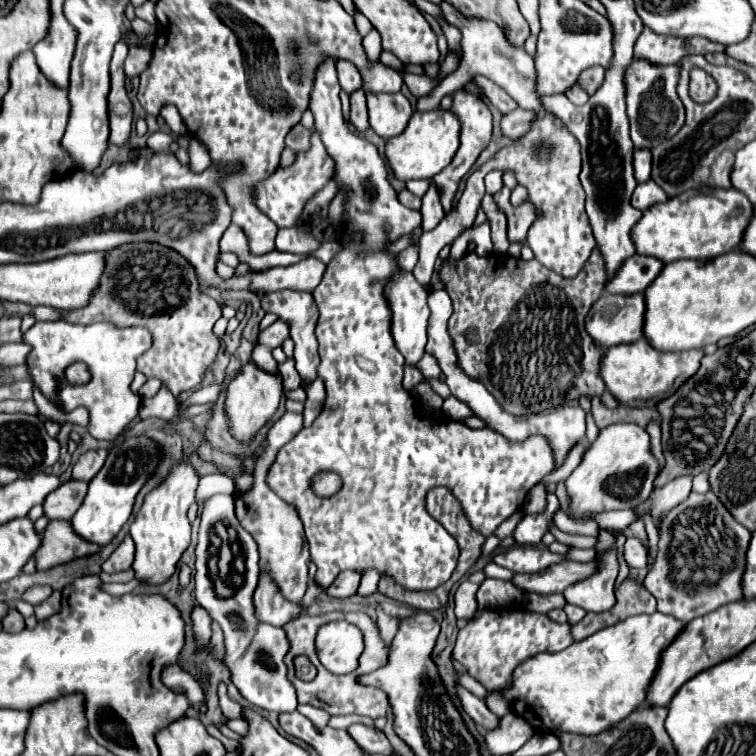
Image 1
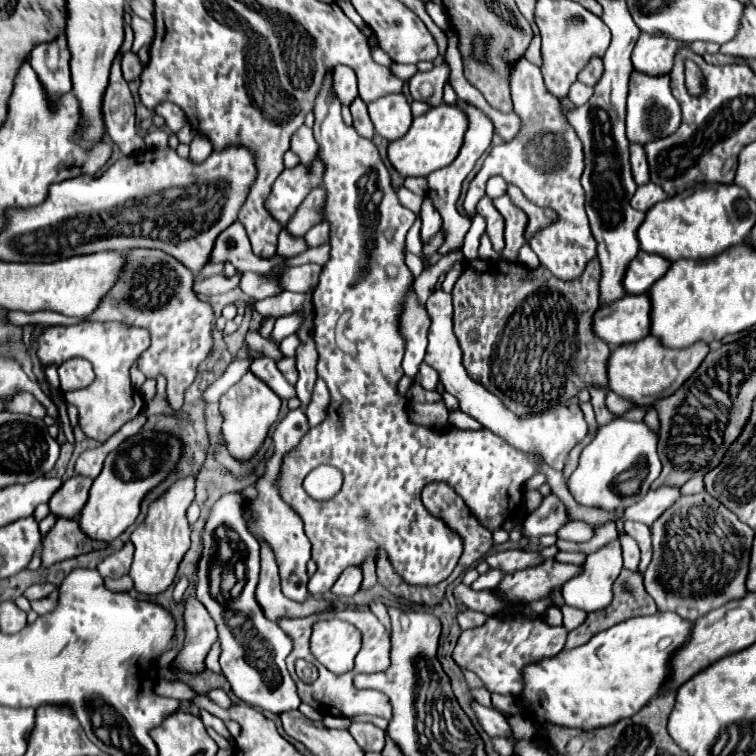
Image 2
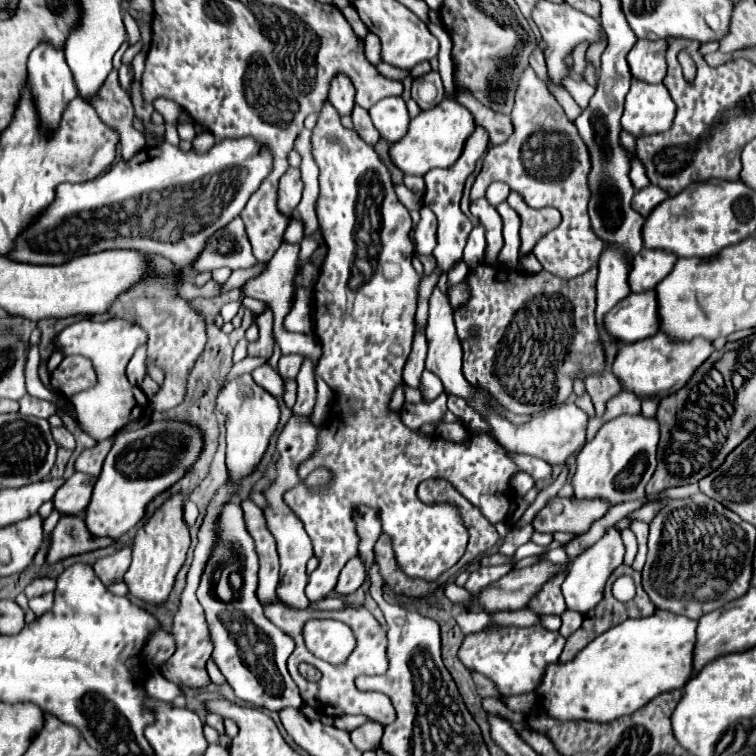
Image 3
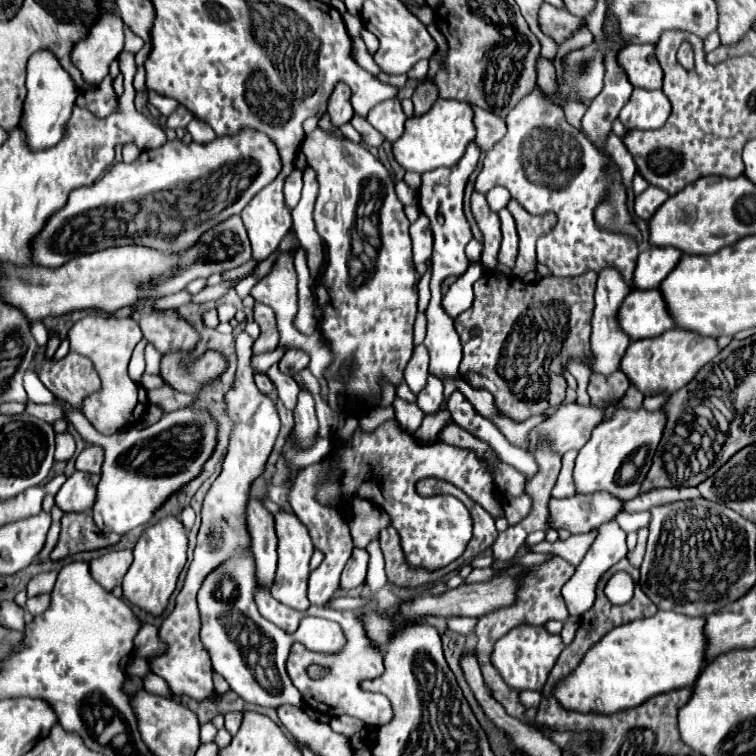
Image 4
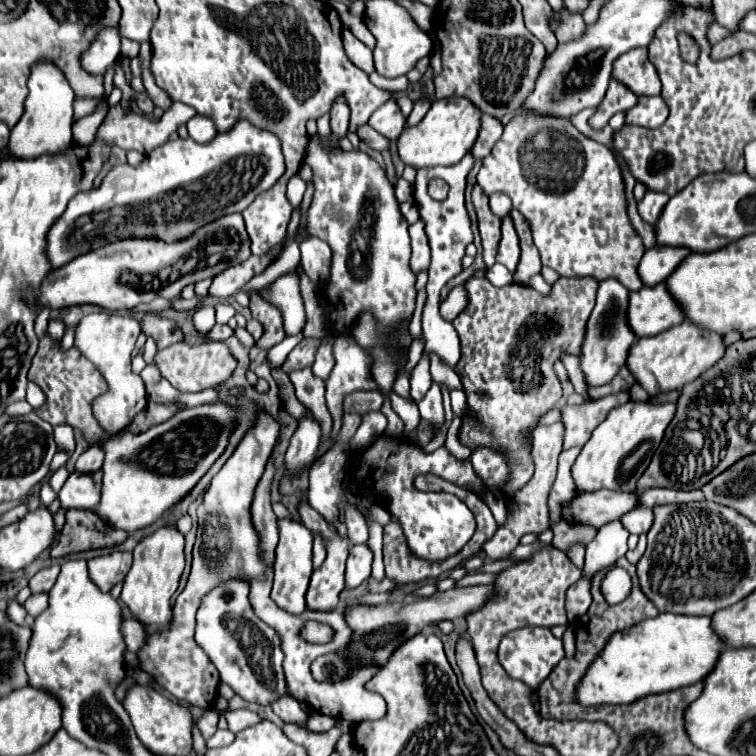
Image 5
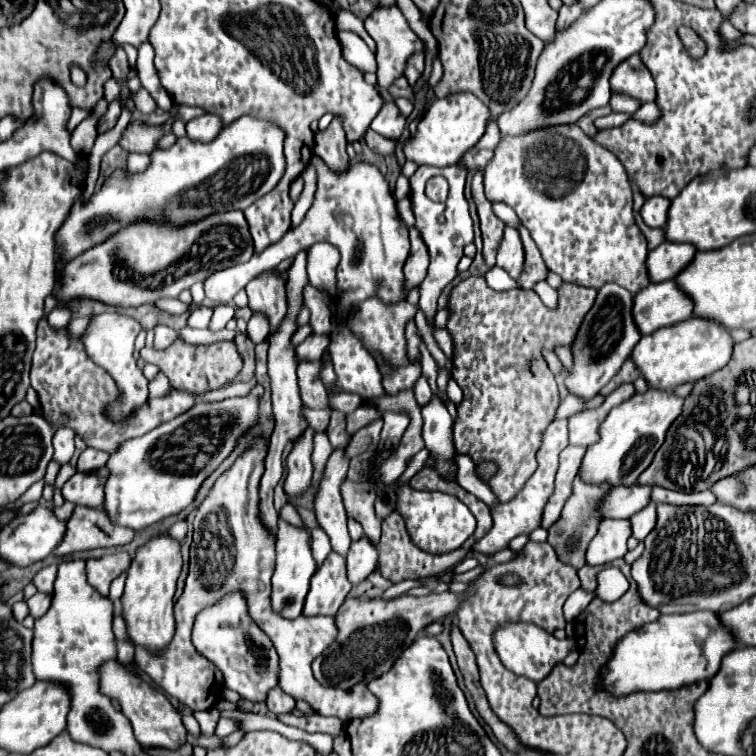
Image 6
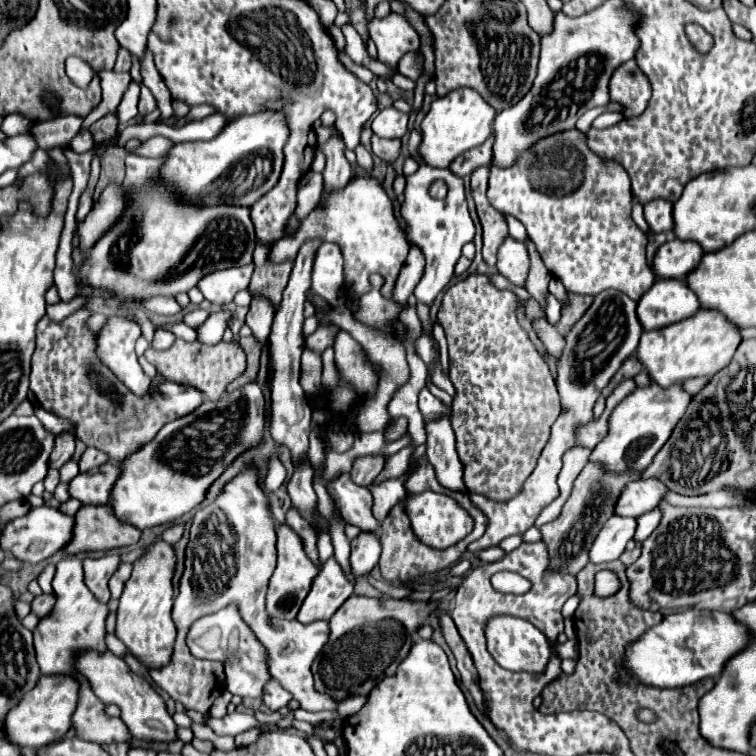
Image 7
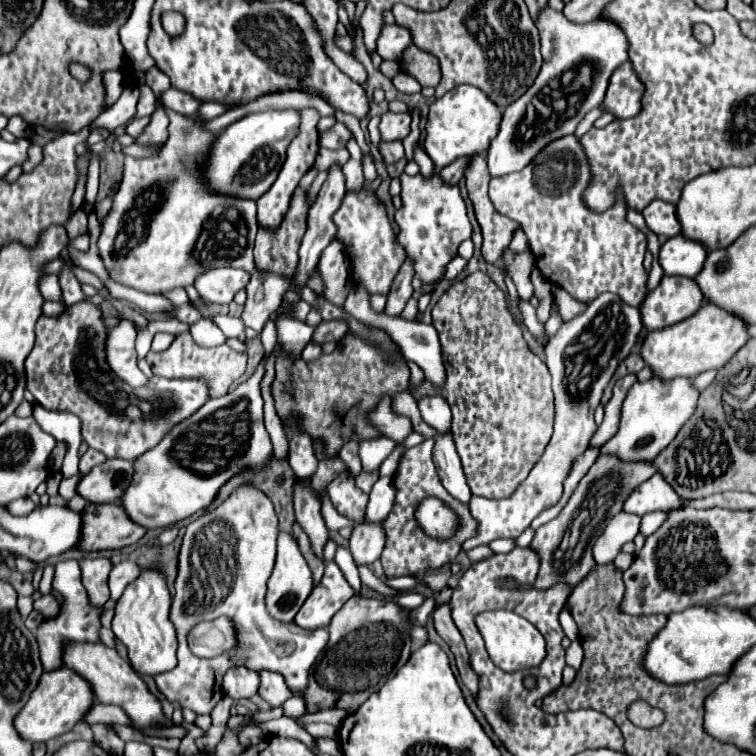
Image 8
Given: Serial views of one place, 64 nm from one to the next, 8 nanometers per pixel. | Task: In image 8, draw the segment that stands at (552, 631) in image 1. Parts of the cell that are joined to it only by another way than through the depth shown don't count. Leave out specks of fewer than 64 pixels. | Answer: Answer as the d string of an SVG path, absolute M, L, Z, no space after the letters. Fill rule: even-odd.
M494 610L494 612L484 612L476 616L476 626L486 642L486 650L492 658L492 662L506 670L506 672L516 672L516 670L526 670L526 668L536 668L544 660L544 638L540 632L530 624L526 618L510 612L510 610ZM572 642L568 648L566 648L566 662L570 664L570 666L574 666L576 670L578 670L578 666L582 664L582 648L580 648L580 644L578 642Z

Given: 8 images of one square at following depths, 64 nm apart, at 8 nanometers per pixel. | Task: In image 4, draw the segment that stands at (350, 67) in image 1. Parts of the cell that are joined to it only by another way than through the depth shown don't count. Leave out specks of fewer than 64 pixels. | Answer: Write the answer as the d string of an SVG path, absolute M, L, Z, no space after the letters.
M336 84L330 100L328 100L328 114L336 126L348 122L354 114L350 104L350 88L346 84Z

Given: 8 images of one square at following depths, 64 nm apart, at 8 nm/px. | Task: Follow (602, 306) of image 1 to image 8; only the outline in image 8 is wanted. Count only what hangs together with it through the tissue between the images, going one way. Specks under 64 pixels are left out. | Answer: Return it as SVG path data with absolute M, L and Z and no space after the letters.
M664 276L640 306L646 330L660 330L692 316L704 302L694 280Z

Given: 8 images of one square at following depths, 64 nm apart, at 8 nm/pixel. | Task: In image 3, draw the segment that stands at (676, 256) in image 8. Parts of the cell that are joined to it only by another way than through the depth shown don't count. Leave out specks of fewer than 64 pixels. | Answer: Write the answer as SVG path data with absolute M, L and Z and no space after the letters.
M640 252L632 260L632 268L628 274L628 286L632 292L652 290L674 266L676 256L668 256L668 252Z

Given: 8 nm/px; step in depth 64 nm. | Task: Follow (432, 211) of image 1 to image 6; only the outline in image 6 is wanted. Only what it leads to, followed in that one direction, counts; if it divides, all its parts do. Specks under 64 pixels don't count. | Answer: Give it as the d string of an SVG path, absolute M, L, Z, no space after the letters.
M416 226L410 228L410 242L412 242L412 250L410 250L410 256L404 264L404 274L406 274L406 280L408 280L408 290L412 290L414 286L418 286L424 276L426 276L426 268L428 268L428 262L430 262L430 256L428 256L428 248L418 232Z

